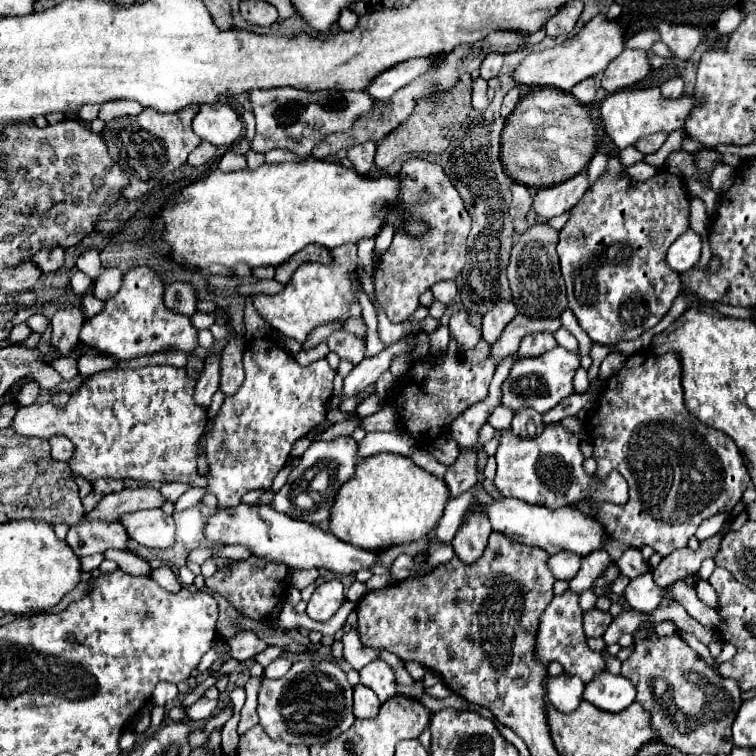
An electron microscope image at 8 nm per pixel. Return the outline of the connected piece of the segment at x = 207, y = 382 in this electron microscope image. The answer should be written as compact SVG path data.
M218 353L210 359L206 359L206 365L204 365L204 377L196 383L196 389L194 389L194 401L208 409L210 403L212 403L212 395L216 393L218 389L218 379L220 379L220 373L218 373Z

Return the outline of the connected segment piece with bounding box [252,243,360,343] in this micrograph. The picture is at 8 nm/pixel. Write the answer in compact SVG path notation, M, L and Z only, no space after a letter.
M346 243L333 249L336 261L330 265L320 263L304 263L296 269L292 279L286 283L286 287L276 295L258 293L252 295L252 305L260 313L260 317L276 331L280 331L286 337L292 337L300 343L306 341L308 333L334 319L350 319L360 317L360 305L354 297L354 287L350 285L350 275L357 272L358 245Z

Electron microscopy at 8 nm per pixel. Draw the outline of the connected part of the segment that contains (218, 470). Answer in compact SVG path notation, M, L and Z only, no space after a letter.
M254 339L246 345L244 351L244 373L246 379L234 395L226 395L220 411L212 421L210 433L202 435L198 441L198 457L204 455L208 461L206 493L218 499L218 507L228 509L236 507L242 501L242 495L252 489L270 489L276 473L286 465L290 449L296 439L318 427L328 413L328 401L332 397L332 379L334 369L326 359L314 361L308 367L300 367L294 357L284 351L272 339Z

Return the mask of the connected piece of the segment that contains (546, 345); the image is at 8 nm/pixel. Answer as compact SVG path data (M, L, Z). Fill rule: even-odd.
M538 331L538 333L528 333L522 343L520 343L520 349L518 349L518 355L520 357L538 357L546 351L550 351L552 347L556 347L556 339L552 333L548 331Z

